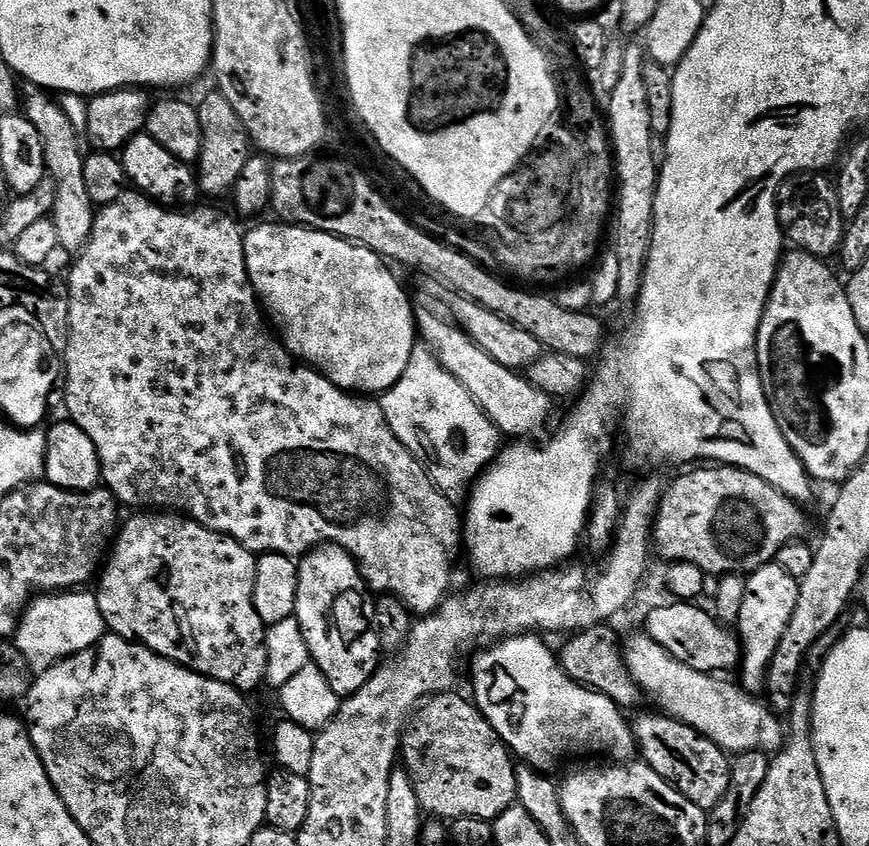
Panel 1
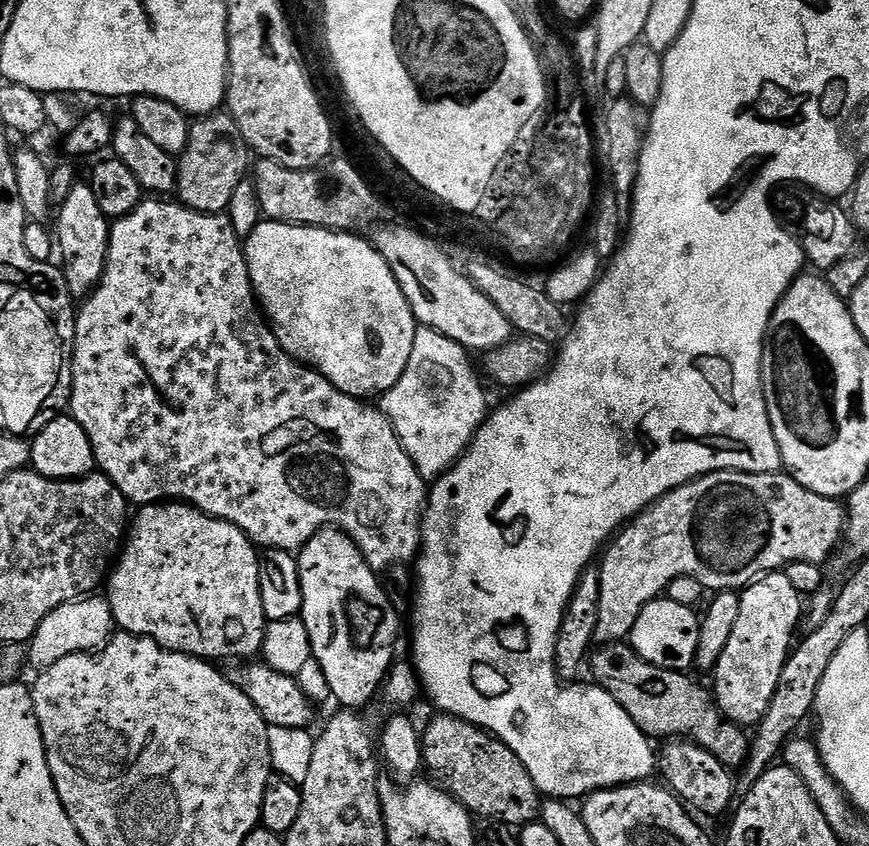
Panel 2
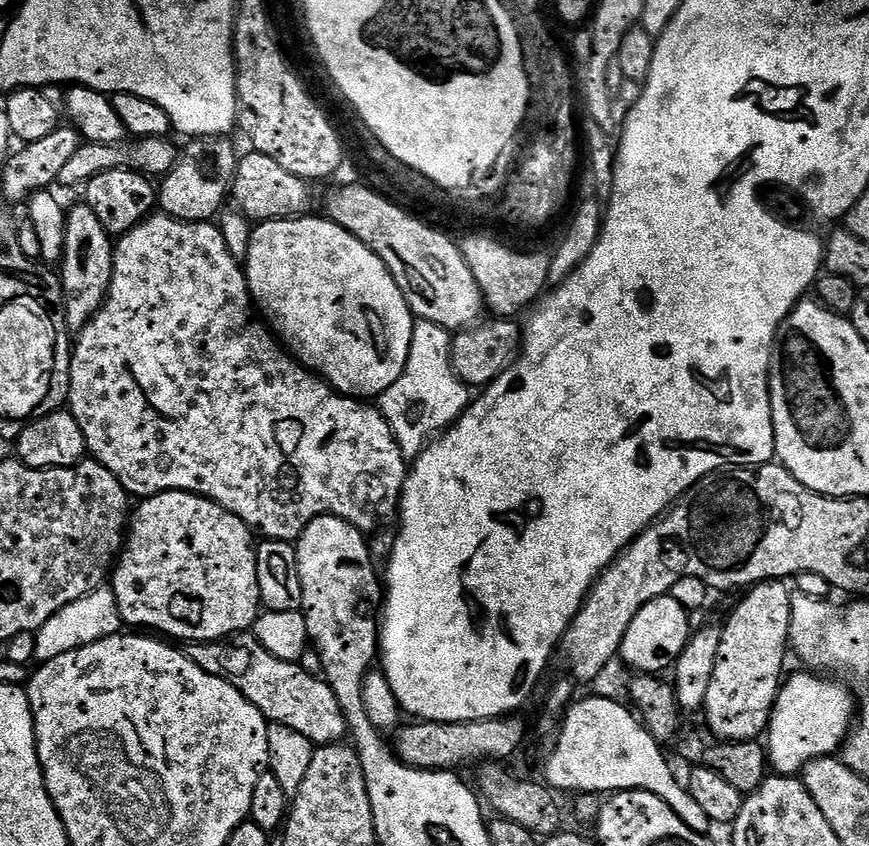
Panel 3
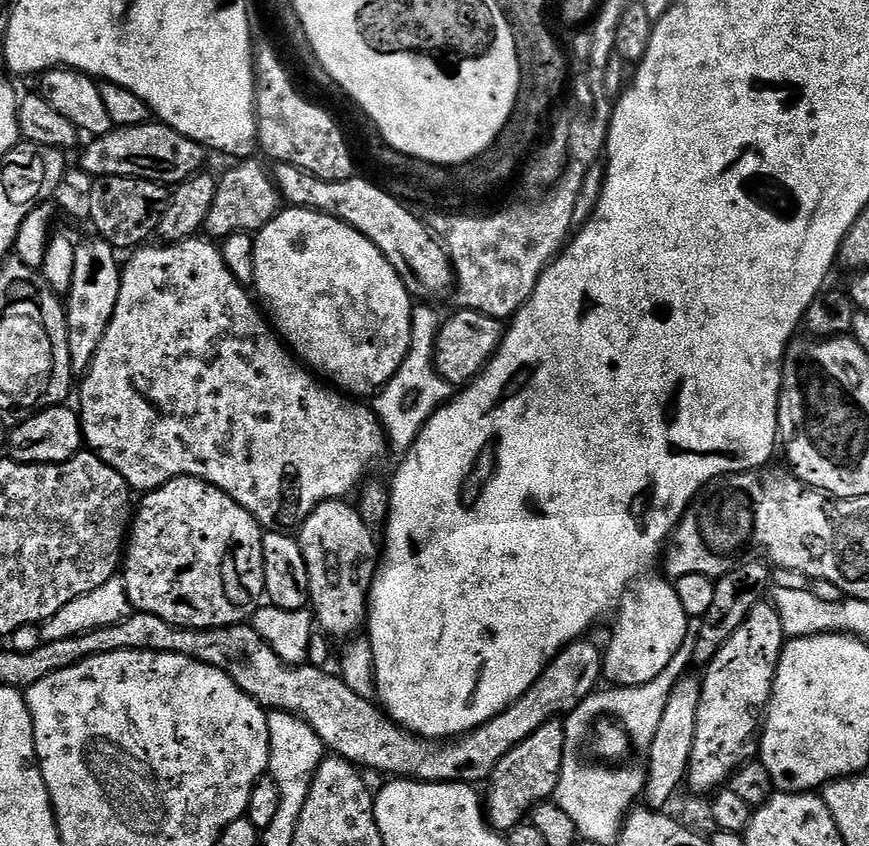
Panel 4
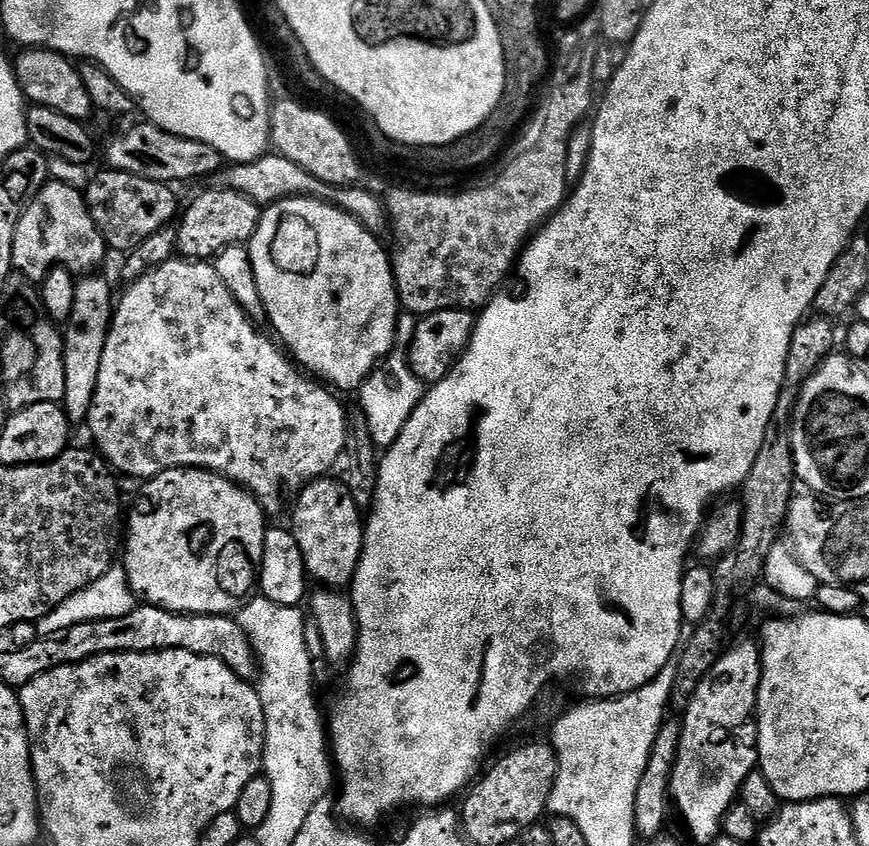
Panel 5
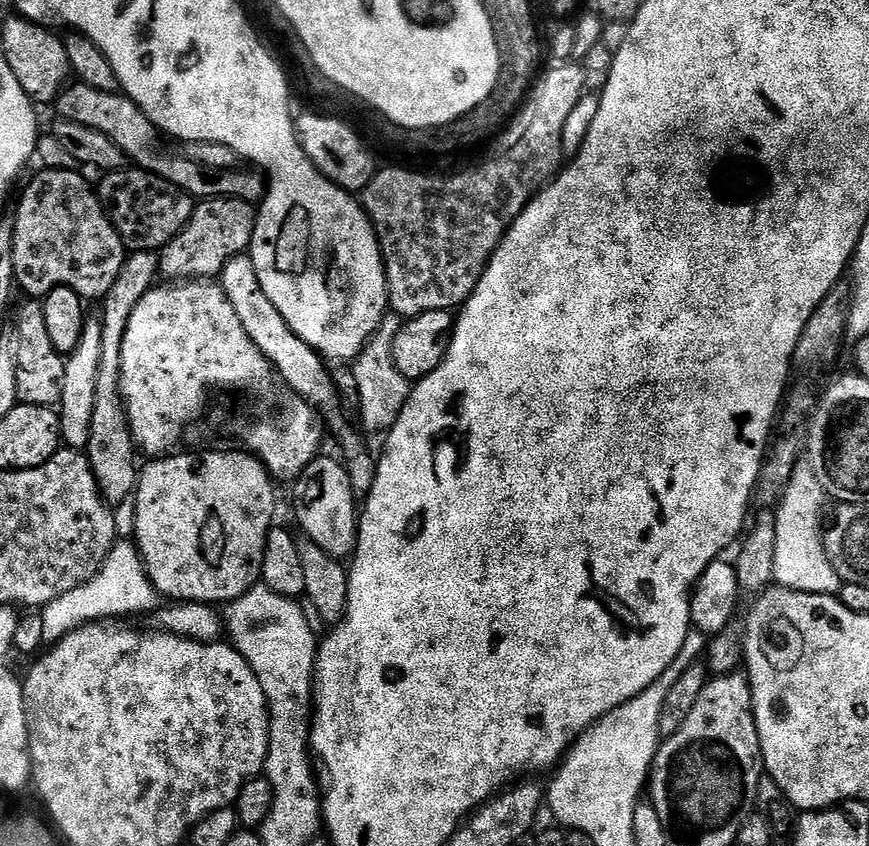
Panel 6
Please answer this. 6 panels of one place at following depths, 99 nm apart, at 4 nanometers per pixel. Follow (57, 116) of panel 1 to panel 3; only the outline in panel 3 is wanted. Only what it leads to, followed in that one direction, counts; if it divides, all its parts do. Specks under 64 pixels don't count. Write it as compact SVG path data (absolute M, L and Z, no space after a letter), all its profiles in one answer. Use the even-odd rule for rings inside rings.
M80 202L77 208L69 207L66 215L66 246L58 275L60 284L64 287L64 309L69 333L79 334L100 313L100 307L108 296L114 270L114 240L102 222L98 222L98 214L90 210L88 203Z

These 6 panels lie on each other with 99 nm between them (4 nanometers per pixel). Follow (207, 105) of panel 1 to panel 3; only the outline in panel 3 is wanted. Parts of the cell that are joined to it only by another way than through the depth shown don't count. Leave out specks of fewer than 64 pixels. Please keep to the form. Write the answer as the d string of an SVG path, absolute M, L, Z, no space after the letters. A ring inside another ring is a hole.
M202 136L185 143L188 145L182 148L175 167L158 188L158 208L163 215L191 224L207 224L221 215L223 204L229 203L236 167L240 165L238 151L230 141L228 136Z

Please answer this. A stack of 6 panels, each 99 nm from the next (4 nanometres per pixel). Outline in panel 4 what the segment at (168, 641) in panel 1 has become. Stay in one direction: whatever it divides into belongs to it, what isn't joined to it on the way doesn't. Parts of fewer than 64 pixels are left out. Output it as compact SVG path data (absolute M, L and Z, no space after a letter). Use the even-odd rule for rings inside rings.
M193 476L174 478L141 500L122 557L122 579L133 609L154 614L176 628L225 628L251 621L258 602L266 596L262 554L265 529L260 523L234 498Z

